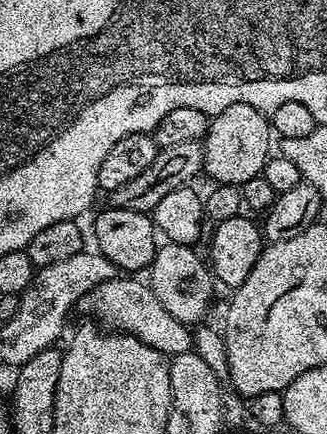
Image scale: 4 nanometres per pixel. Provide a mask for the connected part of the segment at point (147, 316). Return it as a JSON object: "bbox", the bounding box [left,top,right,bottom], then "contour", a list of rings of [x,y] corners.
{"bbox":[78,276,193,358],"contour":[[[116,276],[104,284],[100,284],[92,292],[83,296],[78,310],[81,314],[90,314],[106,322],[111,329],[119,333],[131,334],[149,347],[156,348],[171,358],[181,353],[193,351],[193,331],[176,320],[161,304],[149,283],[132,280],[130,276]]]}

